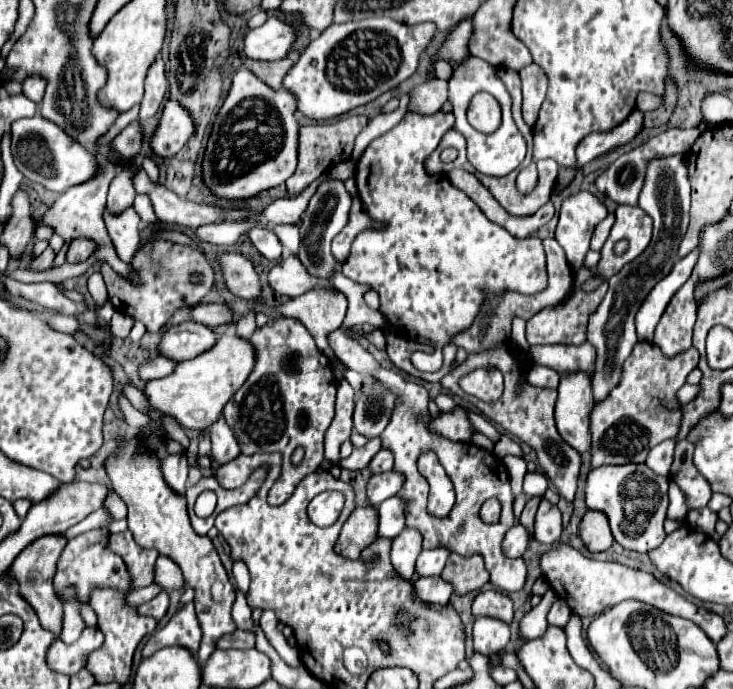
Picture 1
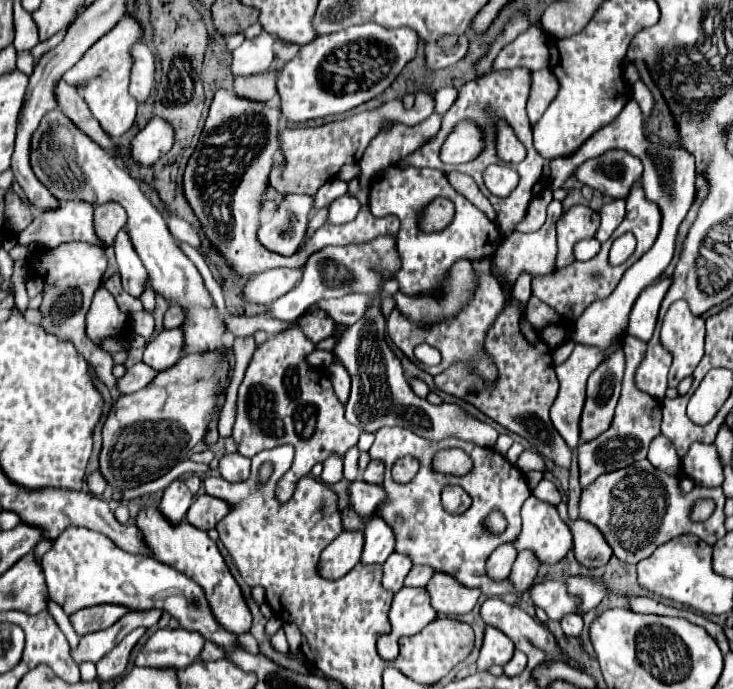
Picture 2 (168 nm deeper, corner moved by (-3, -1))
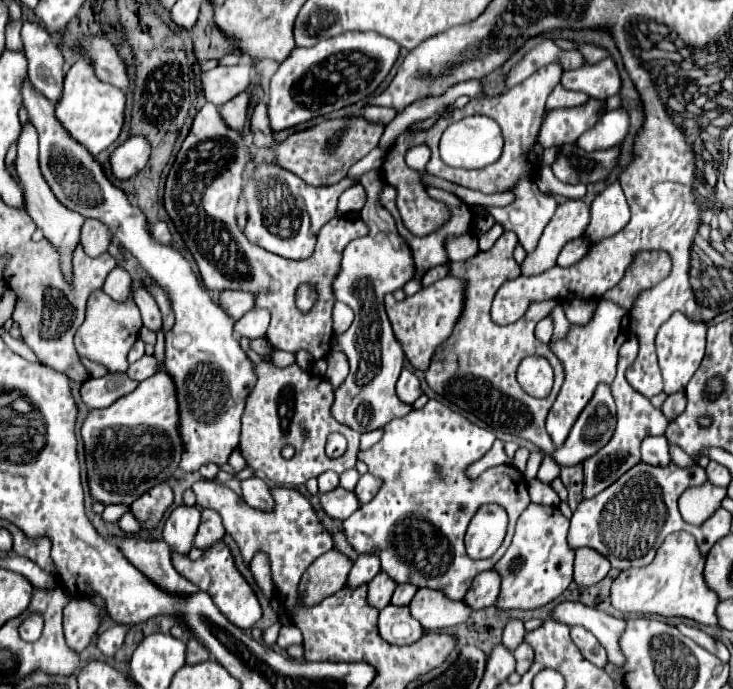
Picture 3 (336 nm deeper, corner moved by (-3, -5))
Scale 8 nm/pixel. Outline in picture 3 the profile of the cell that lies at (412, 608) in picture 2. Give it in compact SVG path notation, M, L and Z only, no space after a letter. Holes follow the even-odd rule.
M389 604L379 614L379 634L391 644L413 644L423 632L423 626L411 616L409 606Z

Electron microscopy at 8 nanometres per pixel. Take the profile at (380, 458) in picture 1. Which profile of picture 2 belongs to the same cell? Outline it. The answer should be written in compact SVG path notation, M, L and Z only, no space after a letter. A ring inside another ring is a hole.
M371 460L369 466L367 466L367 470L363 472L363 480L365 482L371 482L371 484L381 484L383 482L383 472L385 472L383 462Z

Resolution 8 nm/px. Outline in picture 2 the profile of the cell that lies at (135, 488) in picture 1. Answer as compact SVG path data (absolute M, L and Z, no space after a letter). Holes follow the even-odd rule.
M141 508L141 512L137 514L137 526L139 526L147 546L153 550L153 556L159 562L169 564L175 570L183 572L185 576L195 580L205 590L209 606L225 630L235 632L235 634L249 632L251 622L253 622L251 610L247 608L243 592L241 592L237 580L231 576L217 544L207 536L207 532L191 526L187 520L183 520L179 526L171 526L171 522L165 520L165 516L159 512L159 508Z

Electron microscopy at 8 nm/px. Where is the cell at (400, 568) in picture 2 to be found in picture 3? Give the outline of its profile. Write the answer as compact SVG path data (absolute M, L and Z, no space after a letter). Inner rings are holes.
M379 572L369 582L369 594L367 594L369 604L383 610L383 606L387 606L391 602L391 596L393 596L395 588L397 588L397 582L387 572Z

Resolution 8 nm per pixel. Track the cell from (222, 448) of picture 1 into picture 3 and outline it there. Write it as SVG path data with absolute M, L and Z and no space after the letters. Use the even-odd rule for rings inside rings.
M247 478L241 482L243 500L259 510L271 510L273 498L269 494L269 486L261 478Z

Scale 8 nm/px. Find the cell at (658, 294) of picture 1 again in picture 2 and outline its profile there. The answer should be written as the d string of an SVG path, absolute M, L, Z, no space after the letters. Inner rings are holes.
M667 278L667 280L647 286L647 290L643 290L643 294L639 294L639 298L635 300L635 306L631 308L631 318L629 318L629 326L627 326L627 332L631 336L641 338L645 342L653 336L659 304L661 304L669 284L671 284L671 280Z

